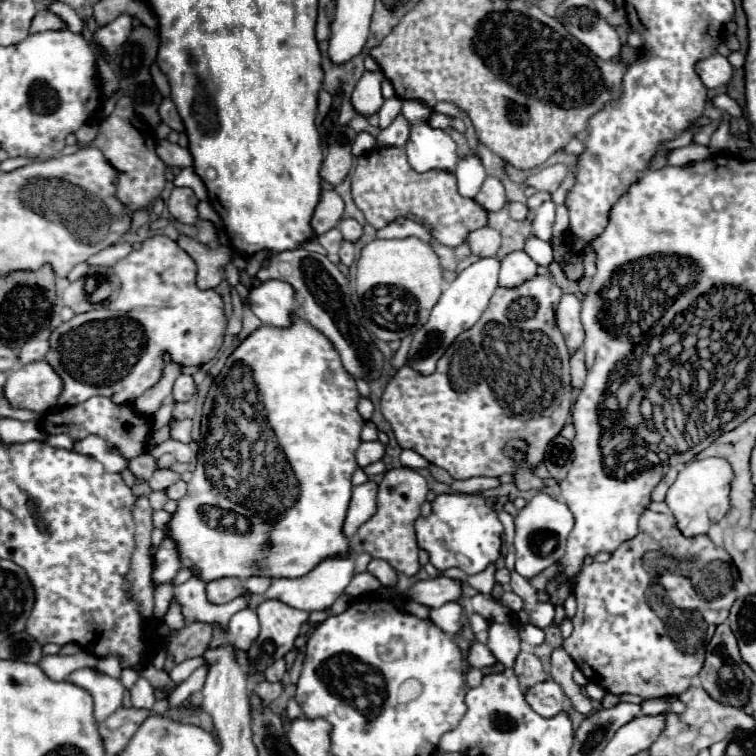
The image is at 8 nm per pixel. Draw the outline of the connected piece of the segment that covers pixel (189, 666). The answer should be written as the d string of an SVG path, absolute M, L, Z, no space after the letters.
M197 657L197 659L187 659L187 661L183 661L183 663L179 663L179 665L175 665L175 669L169 673L169 677L171 677L171 681L173 681L173 685L181 685L197 667L201 667L203 665L203 657Z

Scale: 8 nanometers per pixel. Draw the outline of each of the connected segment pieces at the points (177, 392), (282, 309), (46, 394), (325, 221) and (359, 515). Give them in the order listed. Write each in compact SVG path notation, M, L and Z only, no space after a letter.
M181 373L173 385L173 399L175 401L189 401L193 395L195 395L195 383L193 383L191 375Z
M269 279L249 289L247 295L251 311L265 323L273 327L287 327L289 315L297 311L293 289L285 281Z
M35 361L31 365L21 365L7 375L5 399L13 409L47 411L55 407L55 397L59 397L59 377L47 361Z
M321 191L321 199L313 211L311 227L317 235L335 227L343 213L343 199L335 191Z
M367 481L359 487L353 487L351 503L347 509L345 523L343 523L345 537L355 535L359 525L363 525L375 513L375 495L377 495L377 483L373 483L373 481Z

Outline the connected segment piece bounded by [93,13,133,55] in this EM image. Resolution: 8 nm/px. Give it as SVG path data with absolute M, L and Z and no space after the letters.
M123 13L115 21L111 21L109 25L99 27L93 37L95 37L95 41L99 45L103 45L113 55L127 41L127 37L129 37L129 33L133 29L131 21L133 21L133 17L127 15L127 13Z

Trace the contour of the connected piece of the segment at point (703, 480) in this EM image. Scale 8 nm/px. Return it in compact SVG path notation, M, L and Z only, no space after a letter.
M709 457L709 459L695 459L685 465L685 469L677 475L675 483L667 491L665 503L669 505L671 513L677 519L677 527L683 535L695 537L707 533L709 527L725 517L729 511L729 493L733 483L733 467L723 457Z

